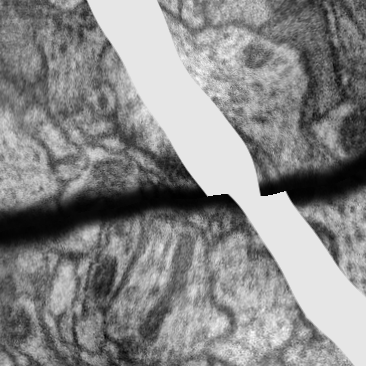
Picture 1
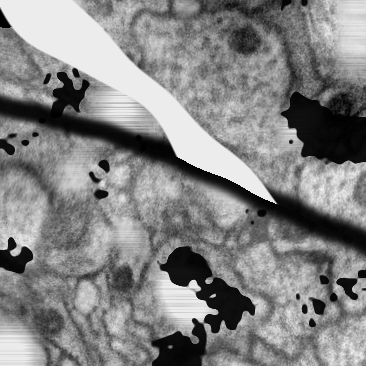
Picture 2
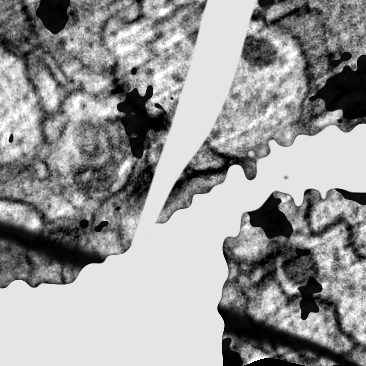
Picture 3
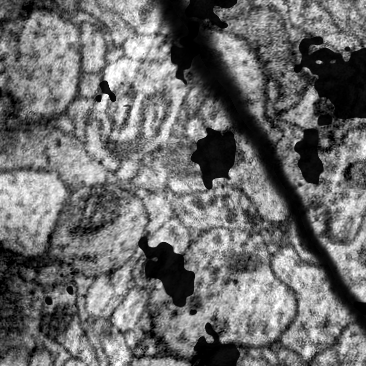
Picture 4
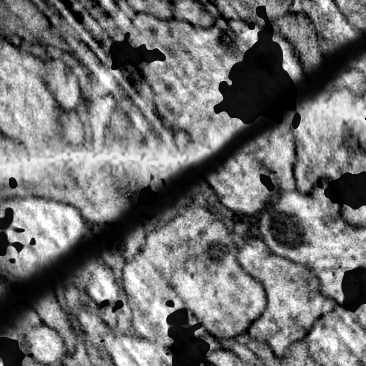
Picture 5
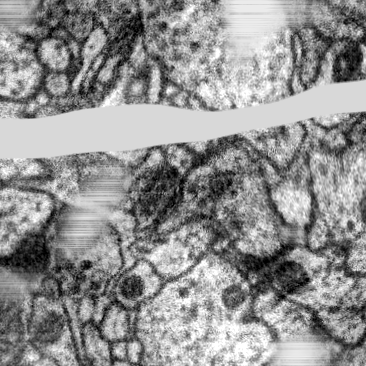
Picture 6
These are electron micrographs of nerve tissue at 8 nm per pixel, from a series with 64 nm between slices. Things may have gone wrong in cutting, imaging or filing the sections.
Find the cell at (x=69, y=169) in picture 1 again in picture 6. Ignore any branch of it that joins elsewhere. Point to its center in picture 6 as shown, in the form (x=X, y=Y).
(x=57, y=84)

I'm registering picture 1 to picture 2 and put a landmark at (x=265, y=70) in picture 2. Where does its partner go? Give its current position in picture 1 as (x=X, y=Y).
(x=280, y=78)

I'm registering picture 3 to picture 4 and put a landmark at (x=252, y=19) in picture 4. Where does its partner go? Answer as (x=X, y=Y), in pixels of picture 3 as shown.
(x=304, y=17)

